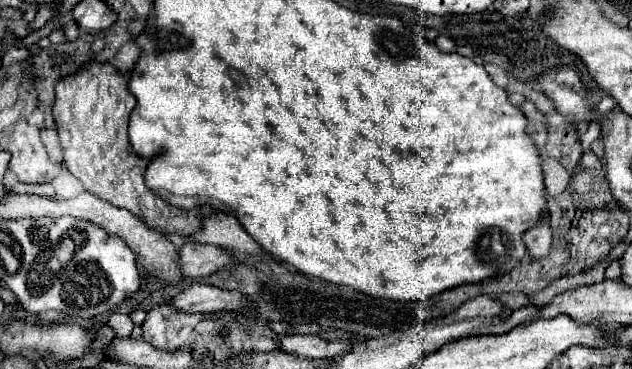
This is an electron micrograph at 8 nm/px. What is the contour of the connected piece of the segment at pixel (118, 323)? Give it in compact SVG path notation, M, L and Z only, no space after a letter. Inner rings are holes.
M114 312L114 314L110 314L110 318L106 320L106 324L114 328L115 338L129 337L130 332L132 332L132 328L134 328L134 324L132 324L130 316L126 316L126 314L120 314L120 312Z

